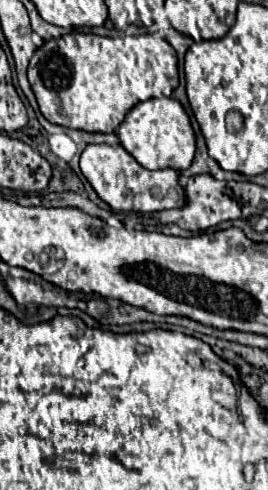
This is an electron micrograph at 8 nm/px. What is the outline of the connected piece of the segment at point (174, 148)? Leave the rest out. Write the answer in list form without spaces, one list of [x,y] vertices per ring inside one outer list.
[[[151,98],[131,108],[117,132],[121,146],[147,170],[185,170],[195,156],[195,132],[185,108],[175,98]]]

